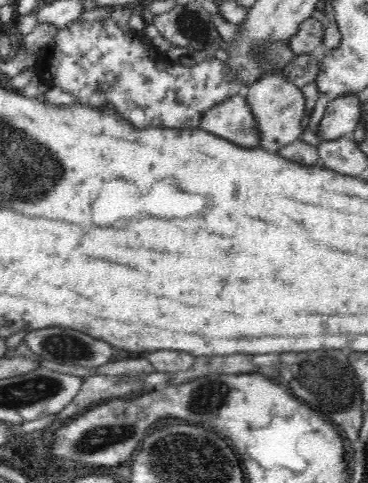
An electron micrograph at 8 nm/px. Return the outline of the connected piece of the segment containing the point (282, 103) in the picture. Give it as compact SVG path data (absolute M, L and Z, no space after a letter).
M267 73L248 86L244 93L259 128L258 147L275 154L285 144L289 145L298 139L302 133L301 119L305 114L305 97L301 88L283 77L282 73Z

